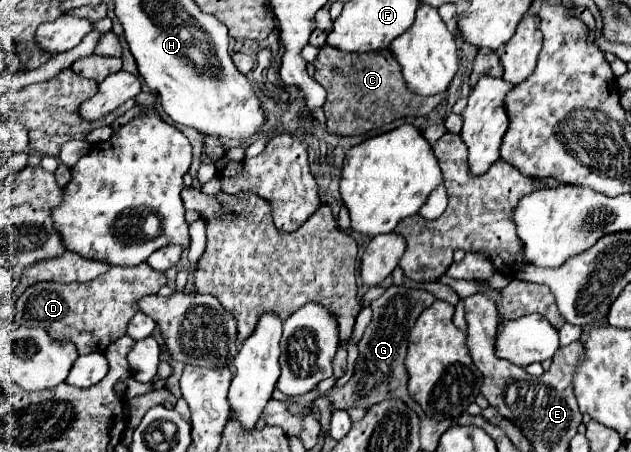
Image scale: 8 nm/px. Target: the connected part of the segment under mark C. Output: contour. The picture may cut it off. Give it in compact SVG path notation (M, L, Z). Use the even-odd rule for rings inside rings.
M324 45L314 61L314 69L314 79L328 95L322 111L326 115L328 133L334 135L362 135L372 129L380 129L384 123L392 123L394 119L428 115L446 97L444 93L434 97L412 95L404 83L398 61L388 49L372 53L342 53Z

